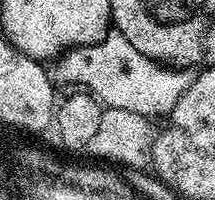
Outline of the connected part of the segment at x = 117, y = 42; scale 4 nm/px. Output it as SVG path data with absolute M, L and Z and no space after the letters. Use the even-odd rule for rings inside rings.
M111 31L97 43L80 44L66 50L60 58L48 64L47 76L53 85L59 87L65 83L81 86L106 108L128 109L147 118L158 119L171 113L196 74L192 68L175 68L145 57L123 34Z

